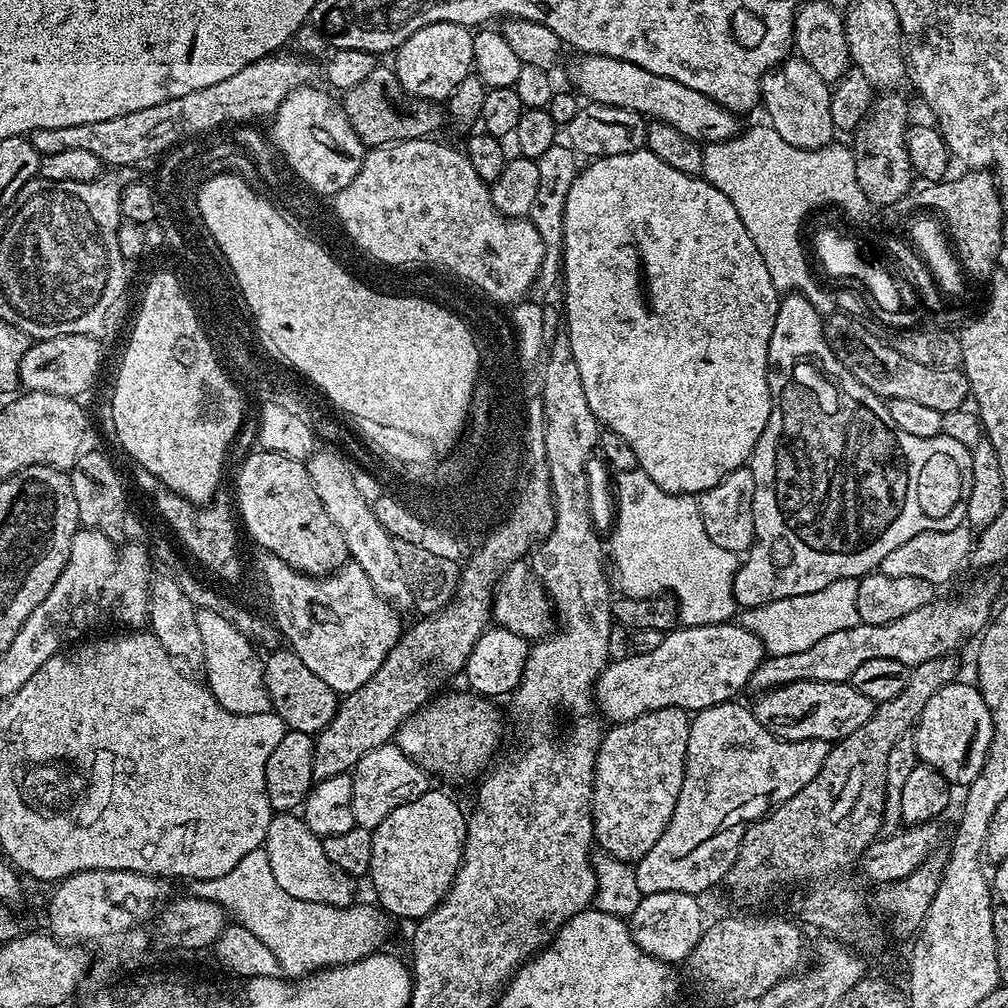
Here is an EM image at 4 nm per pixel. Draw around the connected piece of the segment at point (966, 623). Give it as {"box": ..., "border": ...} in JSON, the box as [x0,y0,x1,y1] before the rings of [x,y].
{"box":[750,574,1000,693],"border":[[[984,574],[981,580],[976,580],[969,586],[968,592],[964,592],[961,596],[956,596],[953,600],[933,599],[931,604],[926,606],[918,606],[918,610],[914,610],[910,614],[906,614],[906,618],[898,618],[889,624],[882,626],[870,626],[869,624],[858,623],[850,630],[838,630],[838,634],[830,634],[827,638],[822,638],[822,642],[818,642],[814,646],[810,646],[810,650],[801,650],[799,654],[782,654],[781,656],[768,656],[758,666],[758,670],[754,670],[750,684],[757,693],[769,692],[771,688],[781,688],[790,682],[834,682],[842,684],[851,681],[854,670],[858,670],[858,666],[862,666],[862,662],[870,662],[870,658],[894,658],[898,662],[915,666],[922,662],[928,662],[939,656],[947,656],[955,653],[955,648],[959,646],[963,640],[968,640],[972,635],[983,633],[988,627],[989,620],[994,615],[994,607],[992,603],[996,600],[996,595],[1000,592],[1000,584],[992,577],[992,574]]]}

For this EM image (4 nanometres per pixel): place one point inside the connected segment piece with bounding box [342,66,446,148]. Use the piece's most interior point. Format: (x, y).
(368, 108)

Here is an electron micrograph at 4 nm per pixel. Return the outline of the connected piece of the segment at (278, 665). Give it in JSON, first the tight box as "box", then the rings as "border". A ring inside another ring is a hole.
{"box":[264,650,338,734],"border":[[[291,650],[272,652],[264,660],[264,685],[272,703],[272,711],[284,719],[293,732],[315,734],[321,732],[334,718],[338,707],[338,693],[330,690],[318,674],[312,673]]]}

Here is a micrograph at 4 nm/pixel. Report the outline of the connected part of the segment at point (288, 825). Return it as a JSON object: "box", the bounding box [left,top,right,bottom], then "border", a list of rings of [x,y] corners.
{"box":[262,811,357,908],"border":[[[291,811],[273,815],[270,822],[270,830],[266,830],[266,838],[262,845],[265,854],[270,858],[270,870],[274,870],[274,879],[286,894],[293,898],[302,898],[302,902],[318,902],[319,904],[329,904],[339,908],[347,908],[349,904],[357,899],[357,881],[348,872],[344,872],[330,858],[326,858],[326,850],[321,837],[316,836],[305,826],[303,819]]]}

